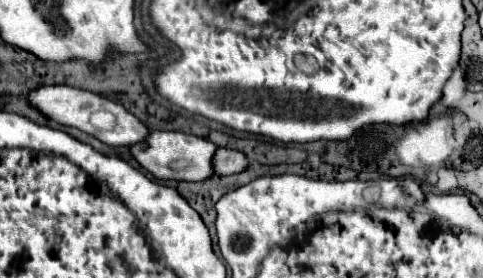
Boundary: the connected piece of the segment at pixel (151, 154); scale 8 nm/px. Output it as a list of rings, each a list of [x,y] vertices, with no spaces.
[[[160,130],[150,132],[144,142],[130,146],[130,152],[136,158],[136,162],[144,170],[154,174],[156,178],[160,178],[160,180],[190,180],[190,182],[210,176],[210,154],[214,154],[214,150],[216,150],[216,144],[212,144],[204,138],[184,134],[184,132],[160,132]]]

